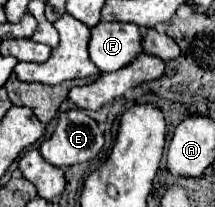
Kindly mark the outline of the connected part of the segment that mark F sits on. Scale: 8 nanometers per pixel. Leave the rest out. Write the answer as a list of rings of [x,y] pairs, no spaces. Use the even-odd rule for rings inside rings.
[[[101,21],[91,29],[89,57],[101,73],[119,71],[143,53],[141,35],[133,23]]]

